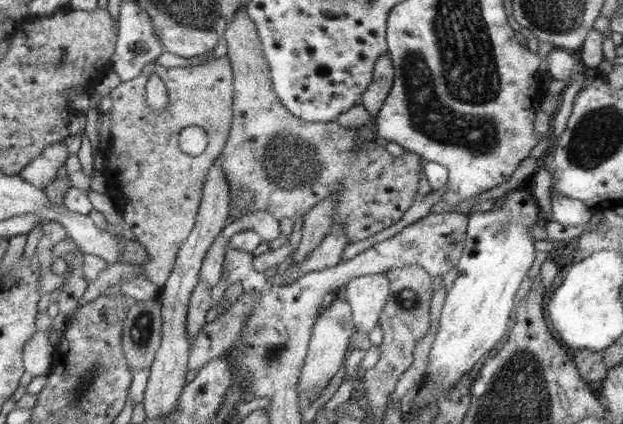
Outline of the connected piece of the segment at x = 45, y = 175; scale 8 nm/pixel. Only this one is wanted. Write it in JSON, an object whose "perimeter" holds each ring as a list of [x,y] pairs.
{"perimeter":[[[64,142],[47,145],[37,157],[34,157],[23,169],[19,176],[39,189],[45,189],[55,177],[59,166],[65,163],[68,151]]]}

